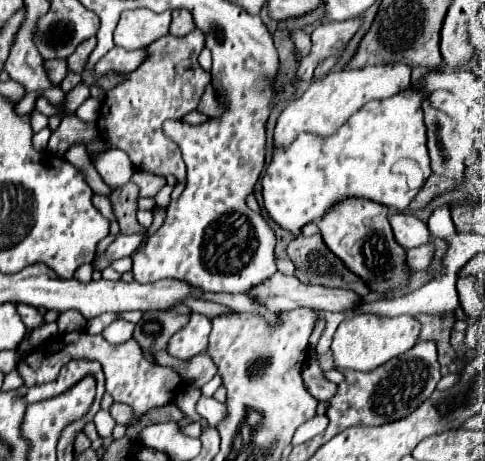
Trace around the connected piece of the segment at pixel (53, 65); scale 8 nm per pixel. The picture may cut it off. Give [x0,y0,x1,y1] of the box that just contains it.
[46,60,68,84]

